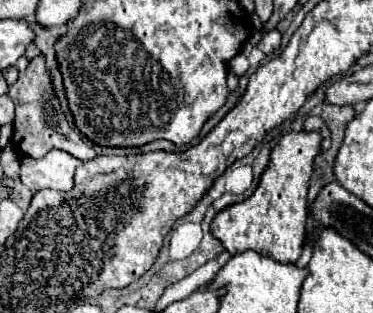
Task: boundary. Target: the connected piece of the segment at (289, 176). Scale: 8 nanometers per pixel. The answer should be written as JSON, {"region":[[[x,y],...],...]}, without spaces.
{"region":[[[291,131],[271,149],[269,165],[261,173],[253,195],[241,203],[233,203],[219,211],[211,221],[213,237],[221,241],[231,255],[245,249],[257,251],[281,263],[295,263],[305,241],[307,189],[313,175],[313,161],[321,153],[321,131]]]}

